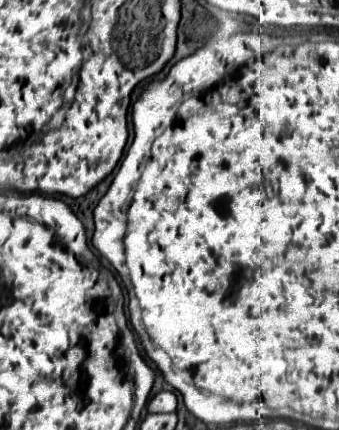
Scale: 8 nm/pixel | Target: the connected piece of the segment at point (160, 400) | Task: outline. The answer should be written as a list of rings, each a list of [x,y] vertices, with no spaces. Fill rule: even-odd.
[[[160,391],[154,395],[154,399],[148,401],[146,409],[148,413],[168,413],[168,411],[176,411],[176,395],[170,391]]]

